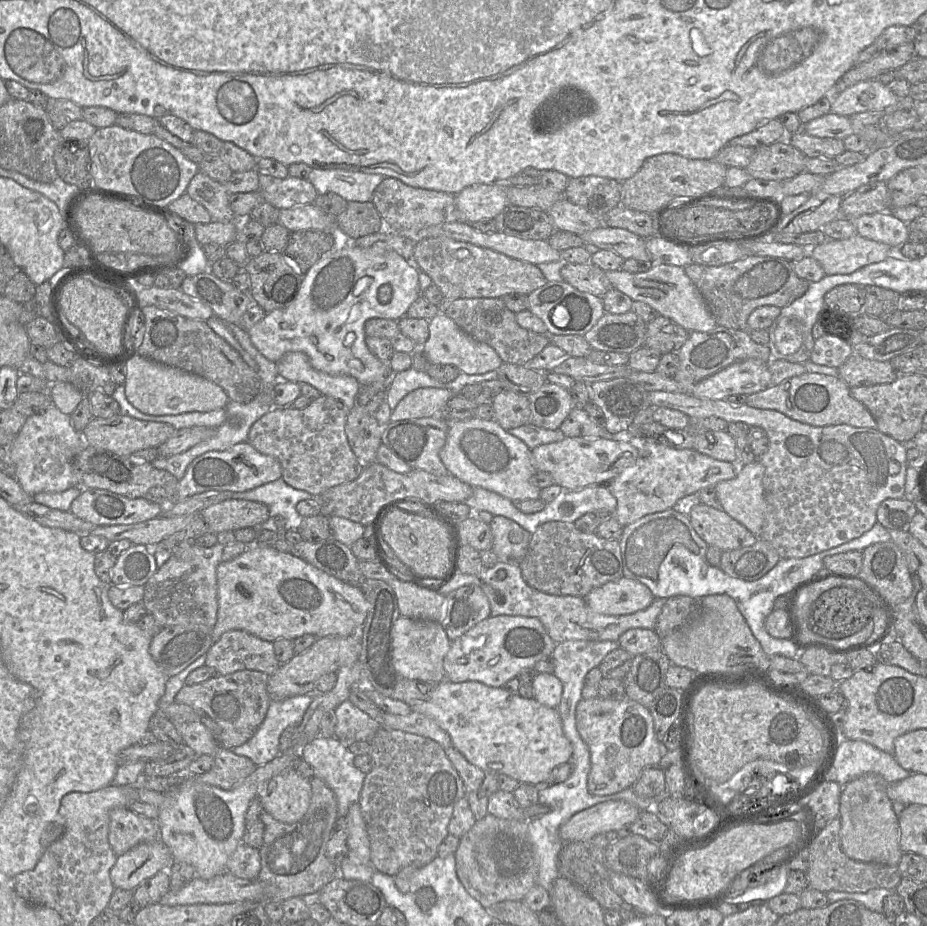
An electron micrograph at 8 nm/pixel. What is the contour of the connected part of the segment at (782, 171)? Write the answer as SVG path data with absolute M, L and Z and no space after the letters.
M784 138L756 148L745 169L752 178L785 181L805 171L806 158Z

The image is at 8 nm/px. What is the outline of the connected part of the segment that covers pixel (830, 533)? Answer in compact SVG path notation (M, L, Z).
M649 391L648 400L649 400L649 406L655 408L663 407L672 410L677 410L689 416L691 420L704 419L707 417L717 417L727 421L728 423L742 422L747 424L749 427L760 427L765 430L769 439L768 450L760 458L756 459L759 460L765 468L765 474L763 478L764 497L765 497L765 519L759 538L770 543L777 550L781 558L803 558L811 556L820 553L822 551L837 547L855 538L858 538L865 532L869 531L877 523L876 513L882 501L886 499L905 498L907 445L894 440L893 438L881 433L877 429L857 428L846 424L840 424L835 426L824 426L824 427L811 426L793 420L775 410L752 408L746 404L732 405L726 400L701 399L692 396L691 394L685 394L685 393Z

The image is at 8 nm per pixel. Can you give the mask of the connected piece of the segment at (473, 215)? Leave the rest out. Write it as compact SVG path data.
M484 182L471 184L455 194L457 219L474 223L494 218L508 204L509 182Z

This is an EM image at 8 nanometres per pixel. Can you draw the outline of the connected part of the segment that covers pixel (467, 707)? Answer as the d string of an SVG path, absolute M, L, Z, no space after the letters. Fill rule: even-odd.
M442 681L436 684L427 700L416 702L410 707L435 720L450 736L452 746L471 764L485 773L505 774L520 784L535 785L538 790L545 788L542 784L556 767L570 762L572 758L573 748L564 735L557 710L542 705L535 698L527 699L512 694L503 687L492 687L478 681Z

